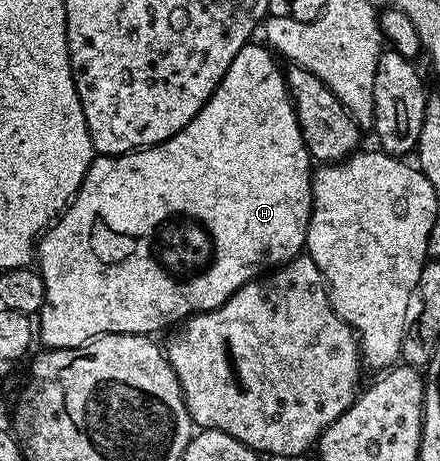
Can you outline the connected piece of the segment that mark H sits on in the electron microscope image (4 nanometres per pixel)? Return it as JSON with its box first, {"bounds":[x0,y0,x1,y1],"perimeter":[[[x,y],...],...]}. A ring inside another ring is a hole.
{"bounds":[36,43,314,349],"perimeter":[[[248,43],[244,47],[240,47],[240,51],[236,51],[236,59],[232,59],[232,63],[228,67],[228,71],[224,75],[224,79],[220,79],[220,83],[216,87],[216,91],[204,103],[204,107],[200,107],[200,111],[195,117],[188,122],[180,131],[176,131],[176,135],[172,135],[168,139],[164,139],[159,145],[150,145],[146,149],[133,149],[131,153],[121,153],[118,157],[108,157],[105,155],[95,156],[93,163],[88,167],[88,171],[84,175],[84,179],[80,183],[78,193],[73,201],[62,210],[60,216],[51,224],[50,228],[42,234],[36,245],[36,268],[44,279],[44,287],[46,288],[46,304],[43,305],[41,313],[36,317],[36,333],[43,341],[41,344],[48,349],[71,349],[72,347],[80,347],[84,343],[88,343],[94,337],[102,337],[106,333],[141,333],[143,335],[158,335],[161,329],[169,330],[171,327],[177,326],[188,317],[193,317],[195,313],[207,313],[216,307],[220,307],[241,285],[247,285],[249,281],[253,281],[265,274],[267,271],[273,270],[280,265],[287,265],[293,261],[295,257],[303,252],[306,243],[306,232],[308,231],[308,223],[310,222],[310,212],[314,209],[314,200],[312,199],[312,158],[310,152],[306,149],[304,139],[300,135],[300,123],[296,119],[296,111],[294,104],[290,102],[290,93],[286,89],[286,79],[283,70],[278,70],[275,54],[271,52],[265,44]]]}

